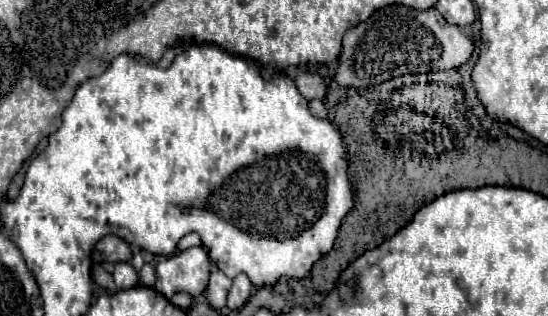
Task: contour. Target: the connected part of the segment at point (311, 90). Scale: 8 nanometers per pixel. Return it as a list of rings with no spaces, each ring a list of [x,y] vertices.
[[[302,73],[296,79],[296,87],[302,97],[310,99],[324,99],[326,97],[326,83],[318,73]]]

